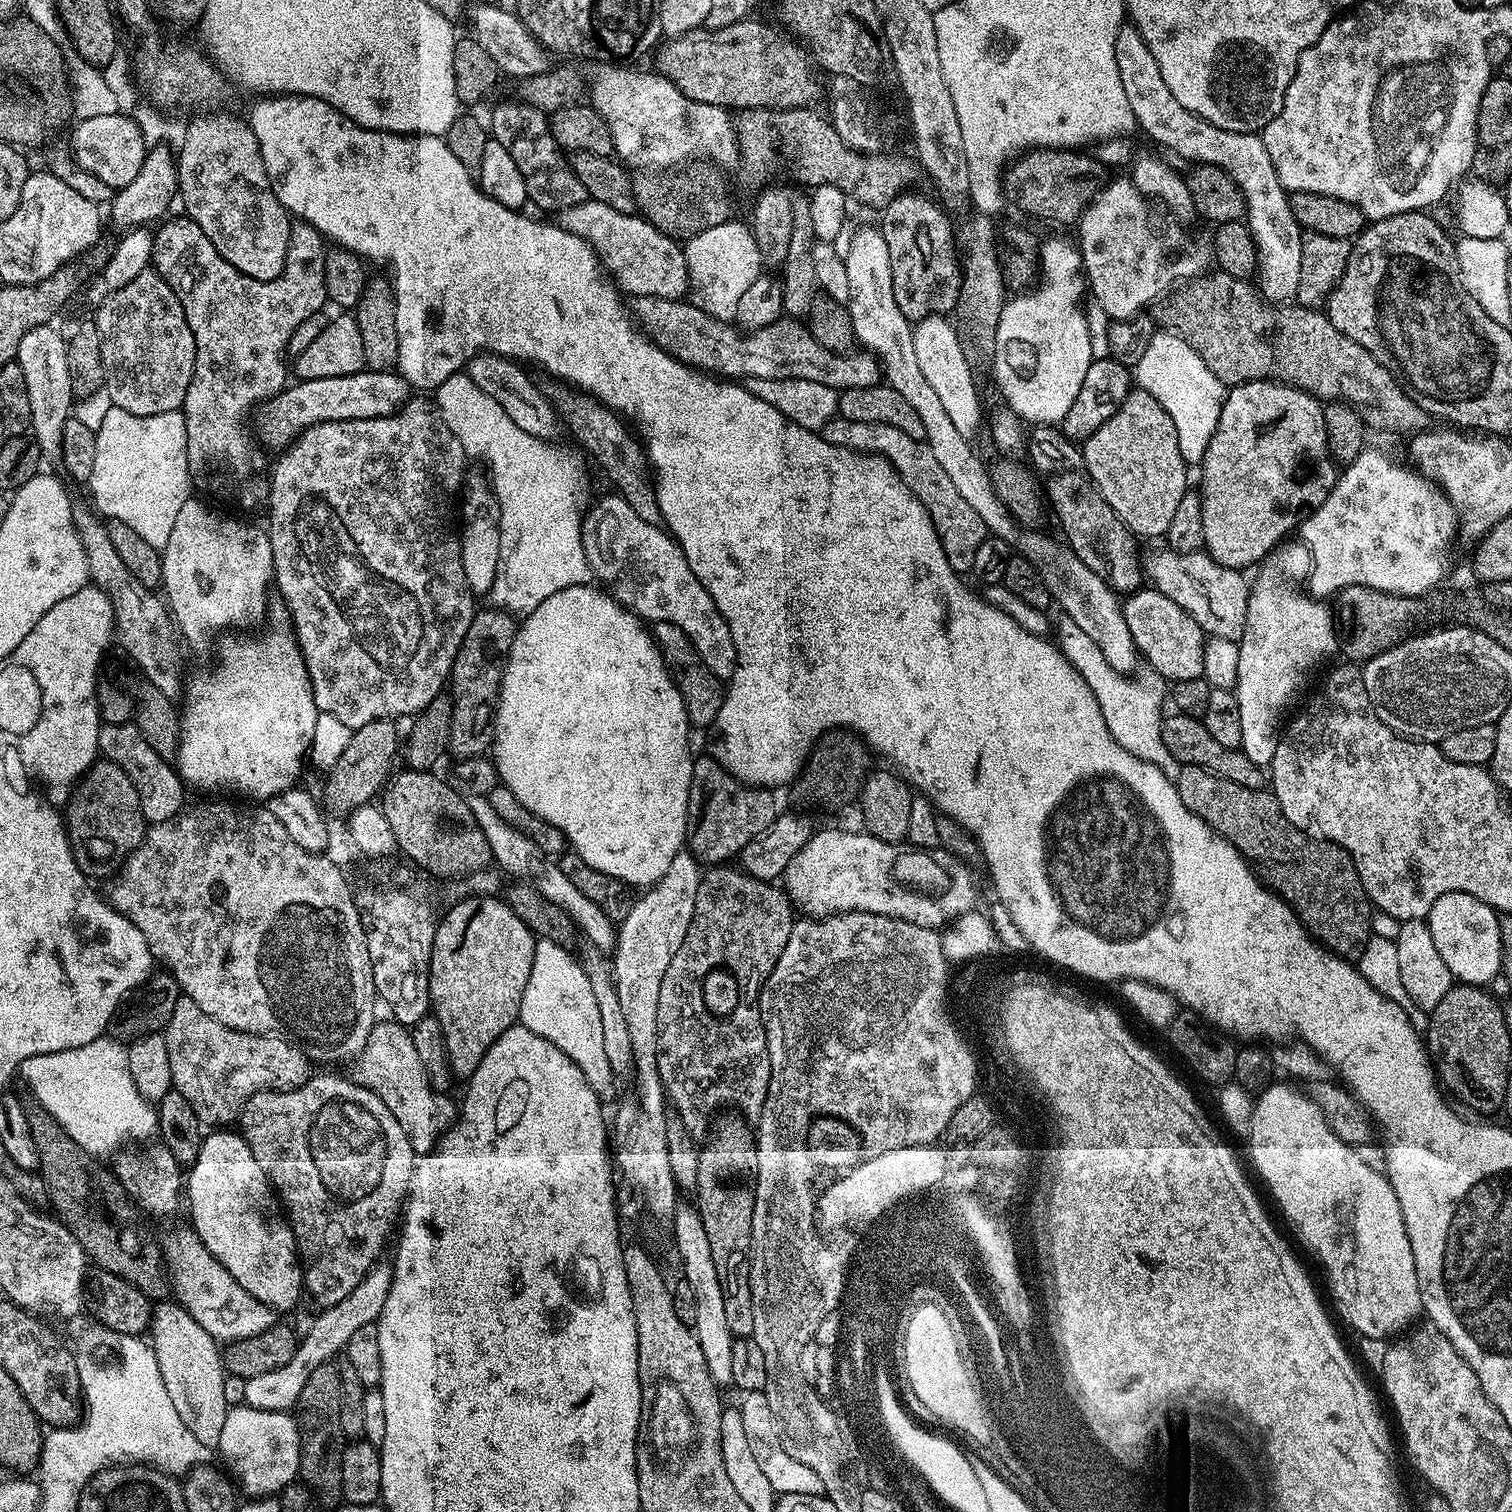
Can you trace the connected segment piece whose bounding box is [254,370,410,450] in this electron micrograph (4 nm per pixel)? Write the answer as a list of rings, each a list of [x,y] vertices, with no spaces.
[[[365,370],[354,374],[342,374],[338,378],[300,380],[293,388],[292,385],[285,387],[283,392],[271,400],[264,401],[255,413],[257,416],[256,420],[254,416],[254,428],[261,445],[269,444],[270,447],[276,448],[275,450],[280,450],[291,444],[304,429],[312,428],[315,424],[331,420],[365,420],[388,416],[407,404],[409,399],[410,385],[396,370]]]

